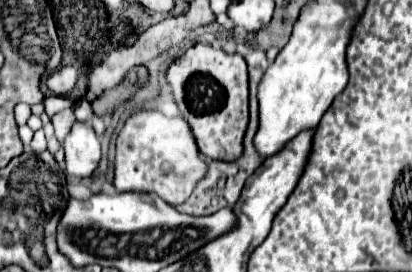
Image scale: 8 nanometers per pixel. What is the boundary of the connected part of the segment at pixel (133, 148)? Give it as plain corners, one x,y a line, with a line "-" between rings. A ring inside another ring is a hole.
156,110
132,114
118,140
114,162
114,186
120,192
154,192
172,206
182,204
208,172
208,162
200,156
196,138
184,118
168,118

